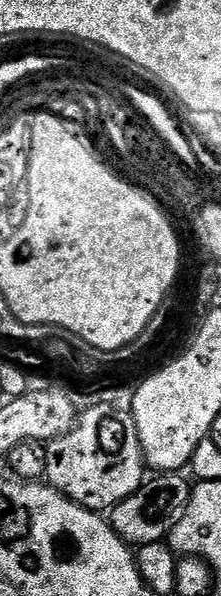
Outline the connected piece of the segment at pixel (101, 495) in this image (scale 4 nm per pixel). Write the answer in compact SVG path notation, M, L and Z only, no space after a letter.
M100 404L81 410L71 431L47 444L45 476L48 486L70 501L97 513L111 512L146 481L146 464L131 411Z

